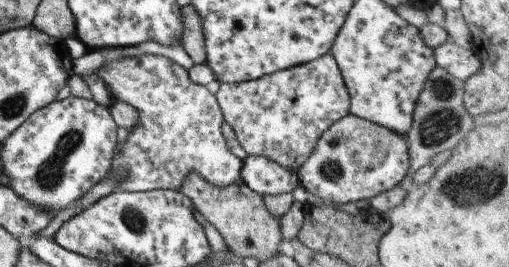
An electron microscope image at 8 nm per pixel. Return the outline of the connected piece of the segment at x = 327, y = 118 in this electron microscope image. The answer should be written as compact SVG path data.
M329 53L269 75L241 83L222 83L213 94L225 123L233 130L241 149L248 156L261 156L297 175L298 169L314 150L317 140L335 121L349 115L349 94L333 56Z

